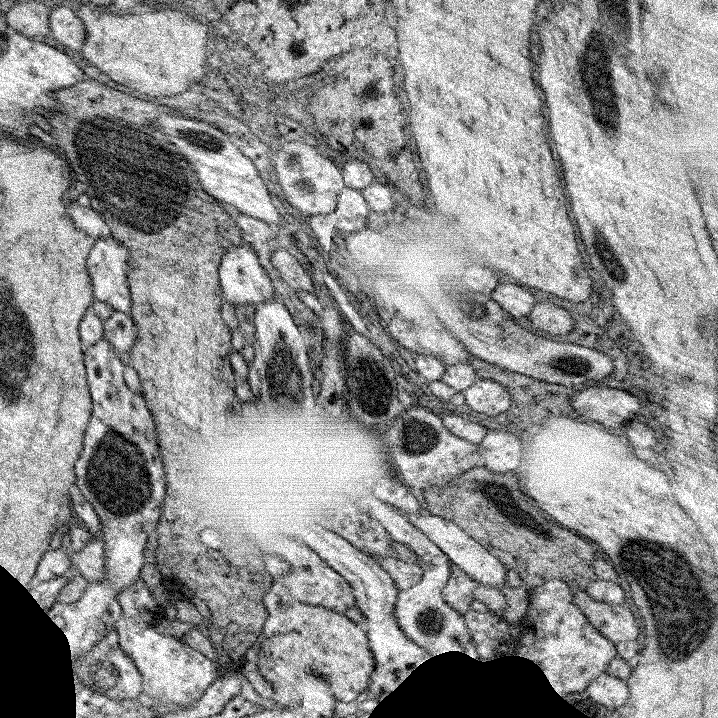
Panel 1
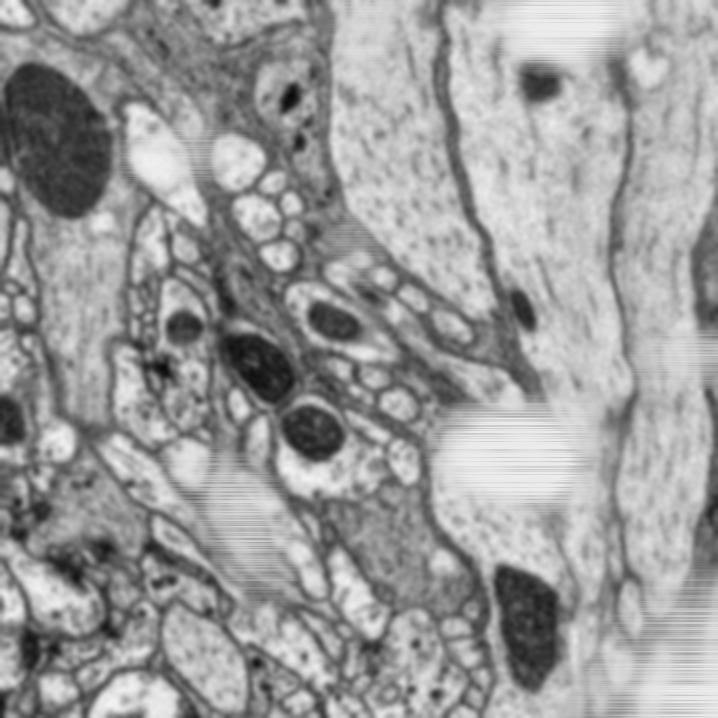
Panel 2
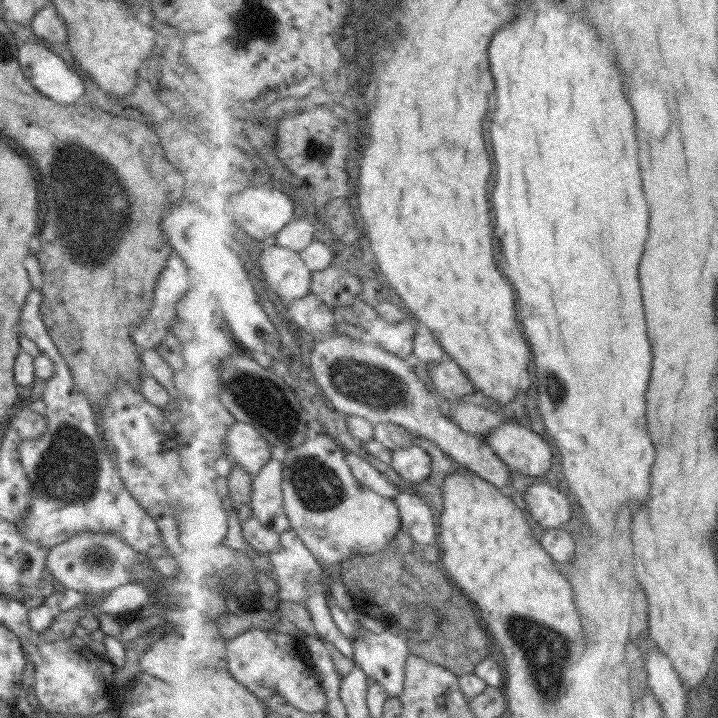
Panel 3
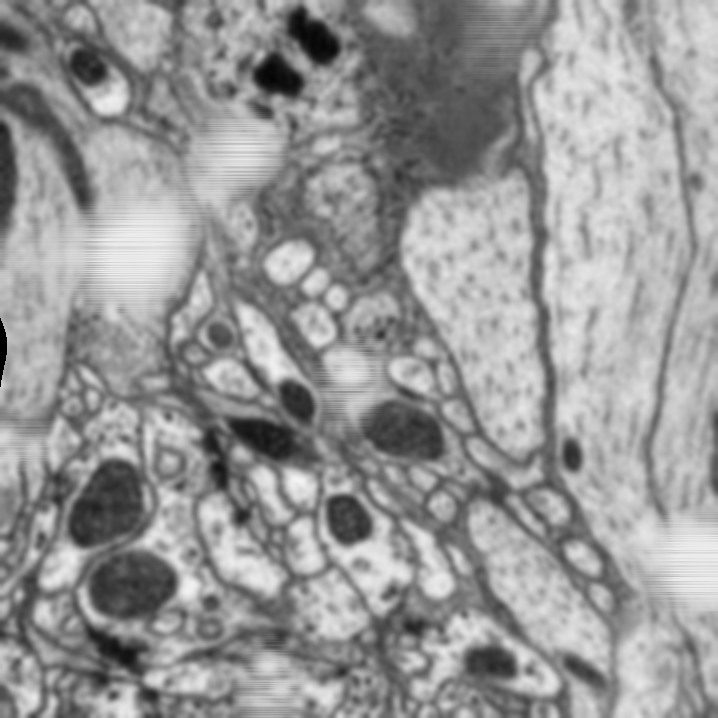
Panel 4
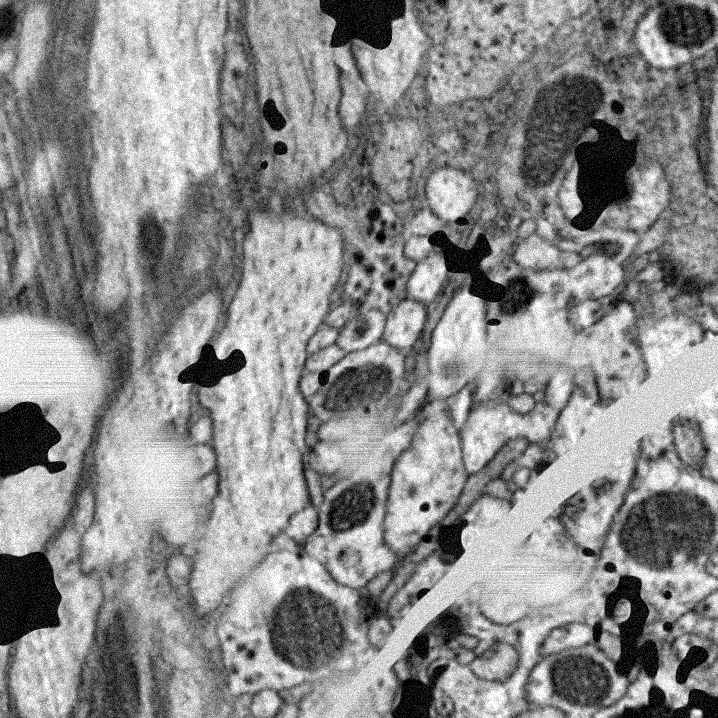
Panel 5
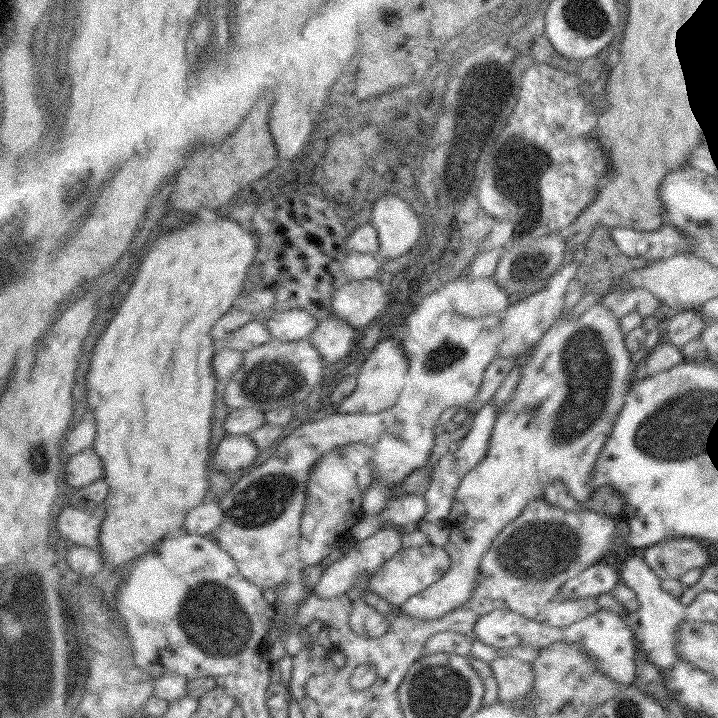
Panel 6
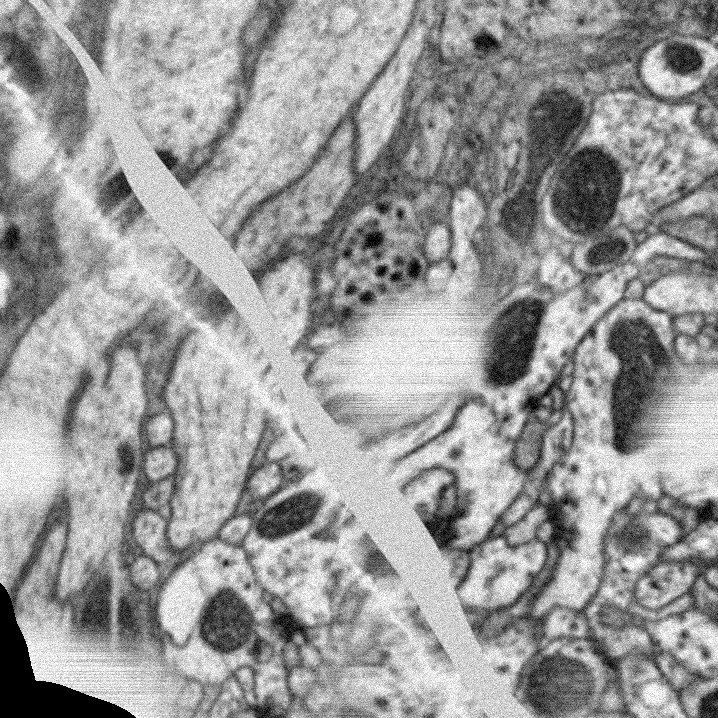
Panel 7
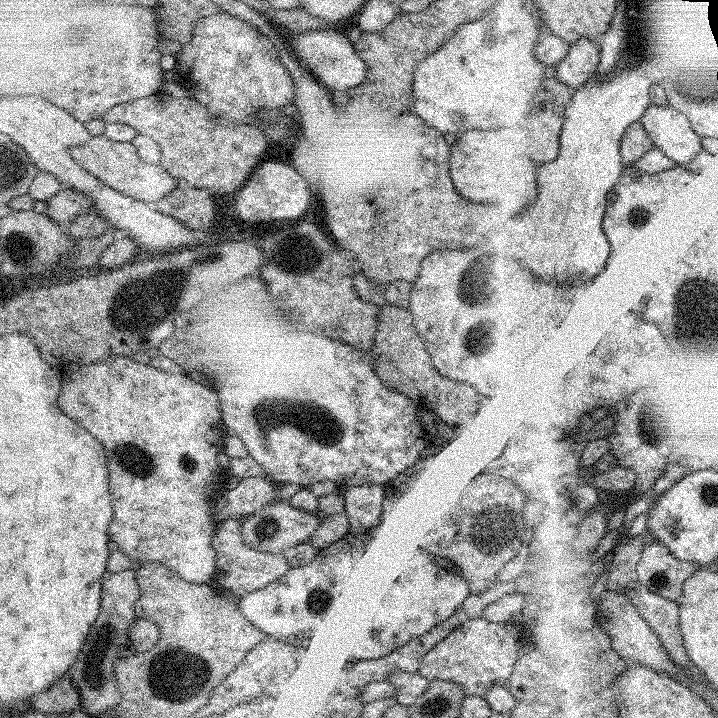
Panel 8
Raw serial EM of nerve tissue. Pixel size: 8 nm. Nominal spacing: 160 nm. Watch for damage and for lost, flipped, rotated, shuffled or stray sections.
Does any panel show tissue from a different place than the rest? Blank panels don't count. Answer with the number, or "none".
8

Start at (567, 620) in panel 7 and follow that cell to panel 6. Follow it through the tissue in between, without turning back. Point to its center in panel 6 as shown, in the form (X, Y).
(452, 642)

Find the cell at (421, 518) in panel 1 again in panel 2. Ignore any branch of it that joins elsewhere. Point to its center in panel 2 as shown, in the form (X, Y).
(356, 599)

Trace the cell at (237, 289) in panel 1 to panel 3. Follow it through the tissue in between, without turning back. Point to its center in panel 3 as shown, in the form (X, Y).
(173, 283)

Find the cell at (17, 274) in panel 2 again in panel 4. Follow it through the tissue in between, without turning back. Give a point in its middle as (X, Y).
(105, 504)

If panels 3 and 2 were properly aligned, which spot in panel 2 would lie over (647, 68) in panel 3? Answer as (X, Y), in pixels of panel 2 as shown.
(653, 19)

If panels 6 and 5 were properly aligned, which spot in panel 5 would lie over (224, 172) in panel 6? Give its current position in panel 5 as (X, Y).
(294, 182)

